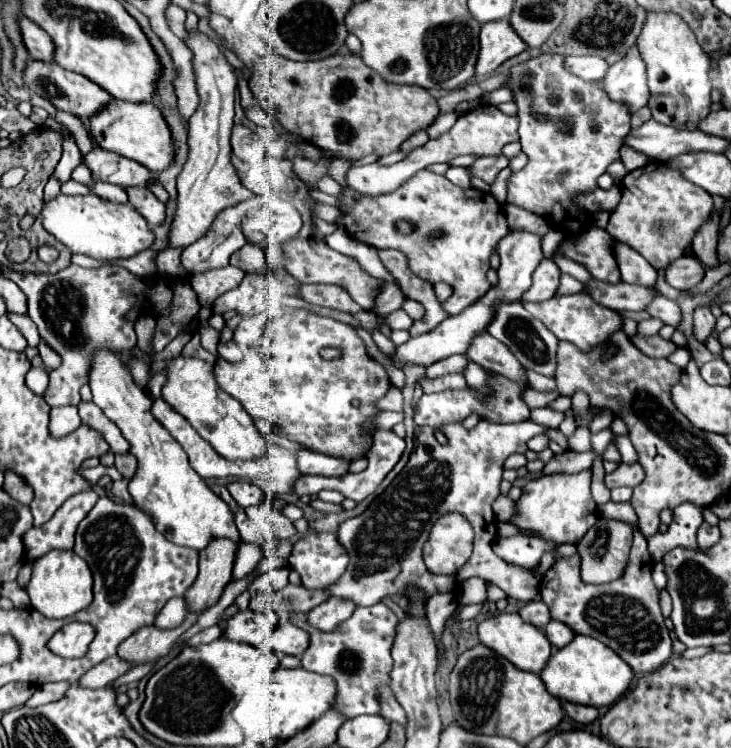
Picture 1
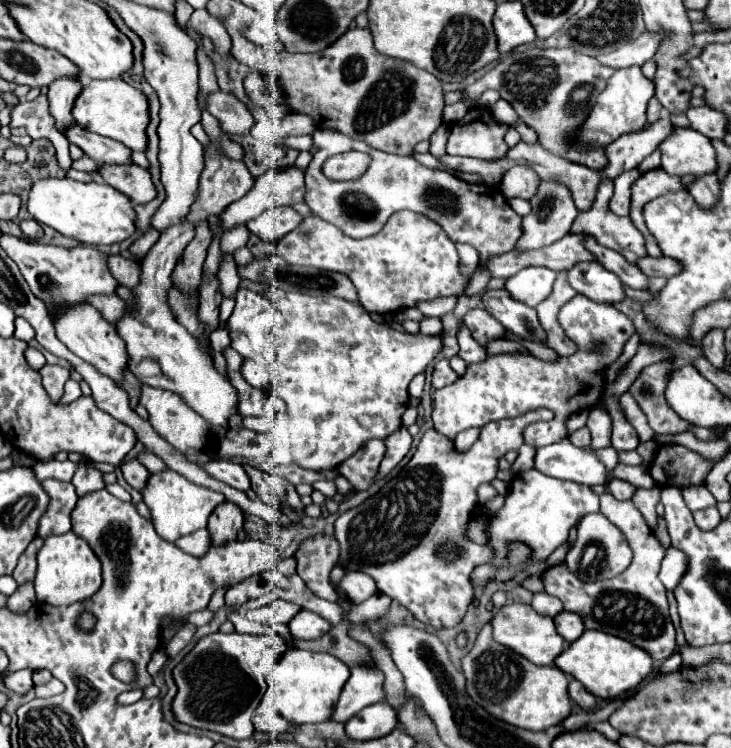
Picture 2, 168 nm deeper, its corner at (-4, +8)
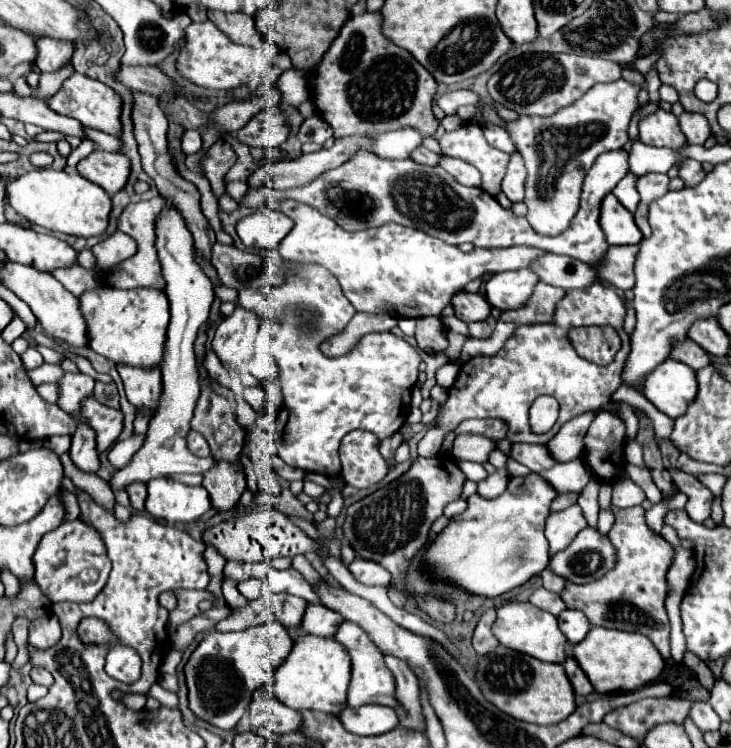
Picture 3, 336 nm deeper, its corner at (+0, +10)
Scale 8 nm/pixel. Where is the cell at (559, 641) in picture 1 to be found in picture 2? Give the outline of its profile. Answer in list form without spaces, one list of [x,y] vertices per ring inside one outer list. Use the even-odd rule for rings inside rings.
[[[560,612],[556,618],[554,618],[554,624],[556,624],[556,630],[558,634],[566,640],[566,642],[574,642],[582,636],[584,632],[584,622],[582,622],[582,616],[576,614],[576,612]]]

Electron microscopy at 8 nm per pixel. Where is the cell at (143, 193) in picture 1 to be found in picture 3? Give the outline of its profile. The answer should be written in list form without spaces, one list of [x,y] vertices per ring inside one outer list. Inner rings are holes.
[[[96,150],[78,162],[78,172],[114,196],[128,184],[130,160],[124,154],[108,154]]]

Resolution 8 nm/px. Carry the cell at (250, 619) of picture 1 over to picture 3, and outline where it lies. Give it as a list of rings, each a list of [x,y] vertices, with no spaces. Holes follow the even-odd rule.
[[[276,594],[274,602],[268,604],[268,610],[276,616],[276,620],[284,626],[300,626],[308,602],[290,594]]]

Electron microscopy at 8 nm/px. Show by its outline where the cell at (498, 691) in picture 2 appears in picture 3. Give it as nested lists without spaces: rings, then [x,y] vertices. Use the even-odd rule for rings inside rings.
[[[498,646],[494,652],[476,658],[474,680],[480,686],[484,698],[488,698],[488,702],[492,702],[498,710],[530,724],[556,724],[568,718],[576,708],[572,684],[560,664],[542,662],[504,646]]]

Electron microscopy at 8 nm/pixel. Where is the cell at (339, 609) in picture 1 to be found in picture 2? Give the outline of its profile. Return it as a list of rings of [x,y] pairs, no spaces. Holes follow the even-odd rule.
[[[348,570],[340,580],[340,584],[342,584],[342,594],[348,596],[352,604],[360,604],[378,592],[374,578],[356,570]]]

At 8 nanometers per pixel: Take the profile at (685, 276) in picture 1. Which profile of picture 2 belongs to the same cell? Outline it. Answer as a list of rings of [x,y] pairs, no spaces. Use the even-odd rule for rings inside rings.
[[[644,256],[644,258],[640,258],[636,262],[636,266],[648,278],[652,278],[652,276],[664,276],[664,278],[668,278],[668,276],[674,276],[676,272],[680,272],[680,264],[676,264],[676,260],[666,260],[666,256],[660,256],[660,258]]]

